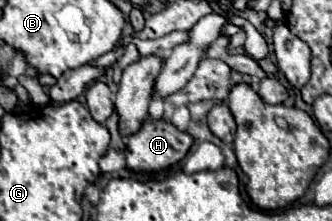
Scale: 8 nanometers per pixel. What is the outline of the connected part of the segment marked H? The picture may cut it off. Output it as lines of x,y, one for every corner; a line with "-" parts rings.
145,121
141,129
127,141
127,167
135,173
157,173
175,163
179,163
189,147
193,137
179,129
173,129
167,121

